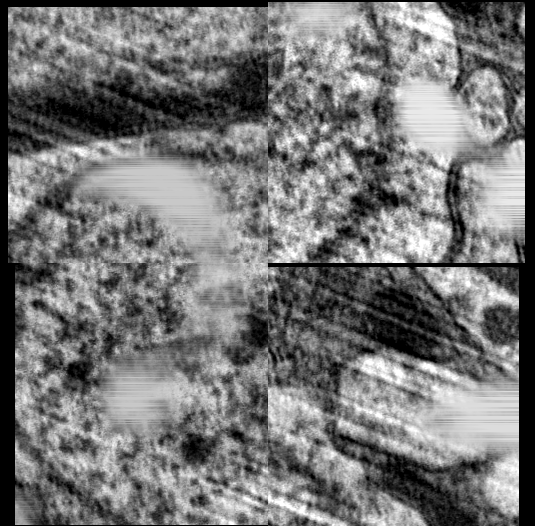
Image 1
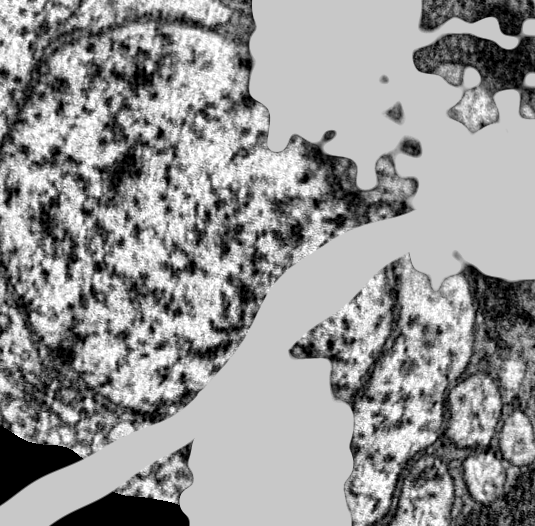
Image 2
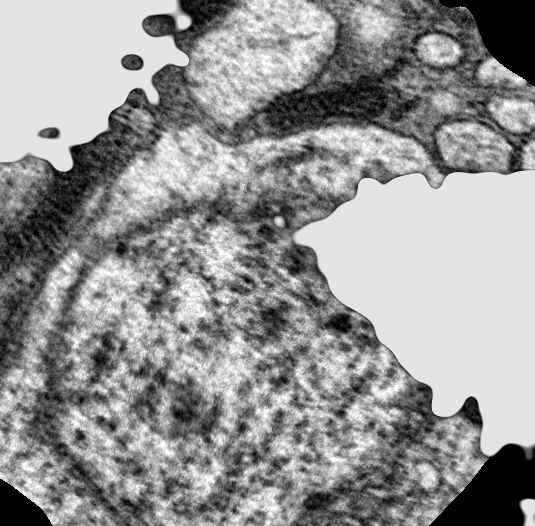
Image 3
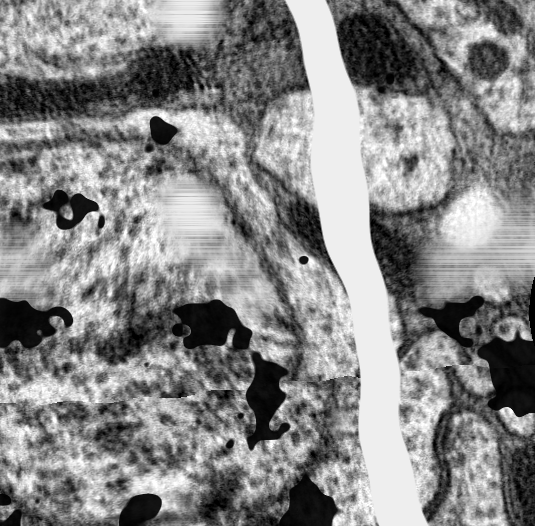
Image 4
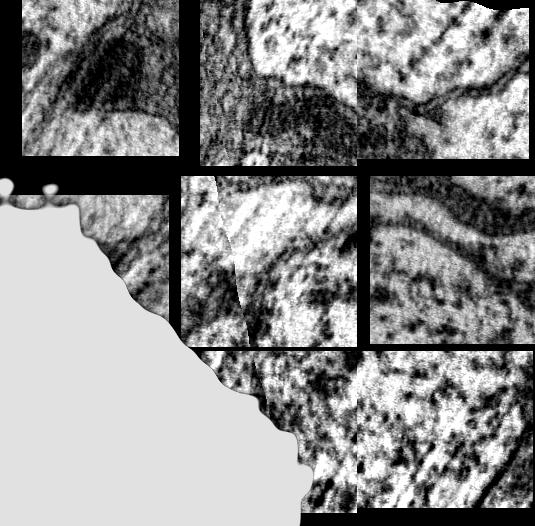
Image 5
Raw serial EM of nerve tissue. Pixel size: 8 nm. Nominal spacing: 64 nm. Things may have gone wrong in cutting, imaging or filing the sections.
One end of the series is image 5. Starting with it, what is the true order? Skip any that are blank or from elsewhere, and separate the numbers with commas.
5, 3, 2, 4, 1

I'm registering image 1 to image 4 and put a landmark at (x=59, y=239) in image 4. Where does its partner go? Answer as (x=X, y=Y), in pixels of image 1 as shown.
(x=152, y=260)

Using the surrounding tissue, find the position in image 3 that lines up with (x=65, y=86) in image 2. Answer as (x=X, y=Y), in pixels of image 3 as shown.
(x=84, y=435)

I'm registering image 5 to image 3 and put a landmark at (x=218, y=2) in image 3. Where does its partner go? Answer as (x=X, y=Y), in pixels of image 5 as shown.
(x=98, y=92)

